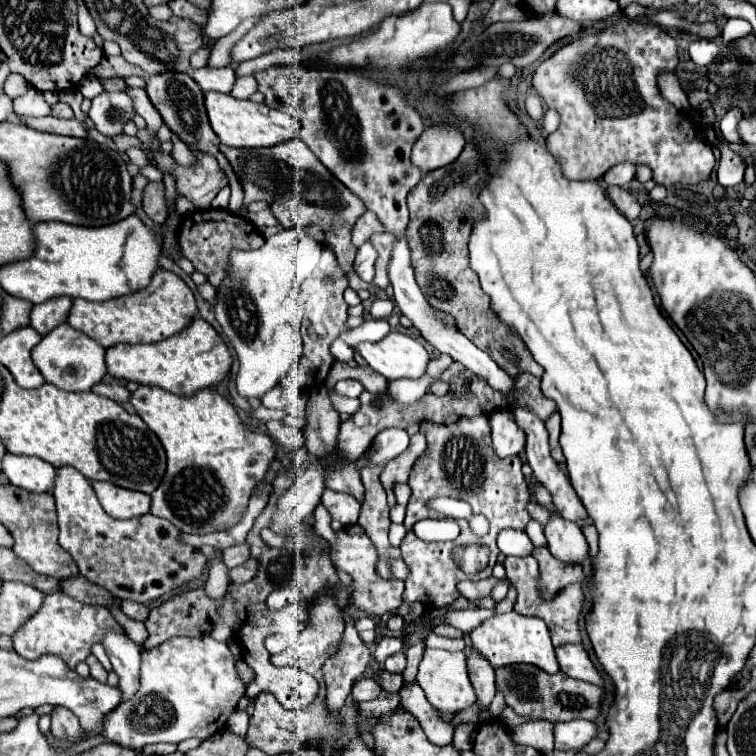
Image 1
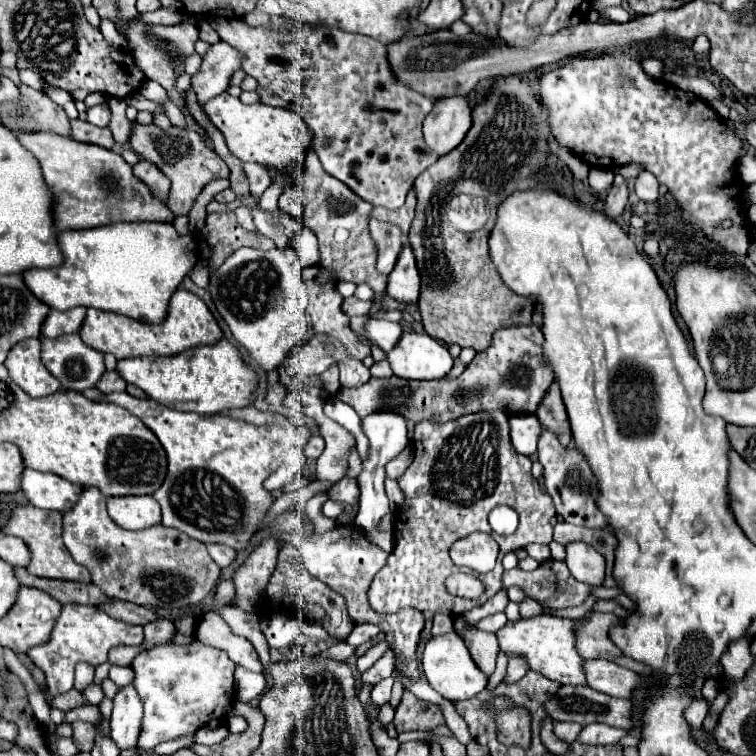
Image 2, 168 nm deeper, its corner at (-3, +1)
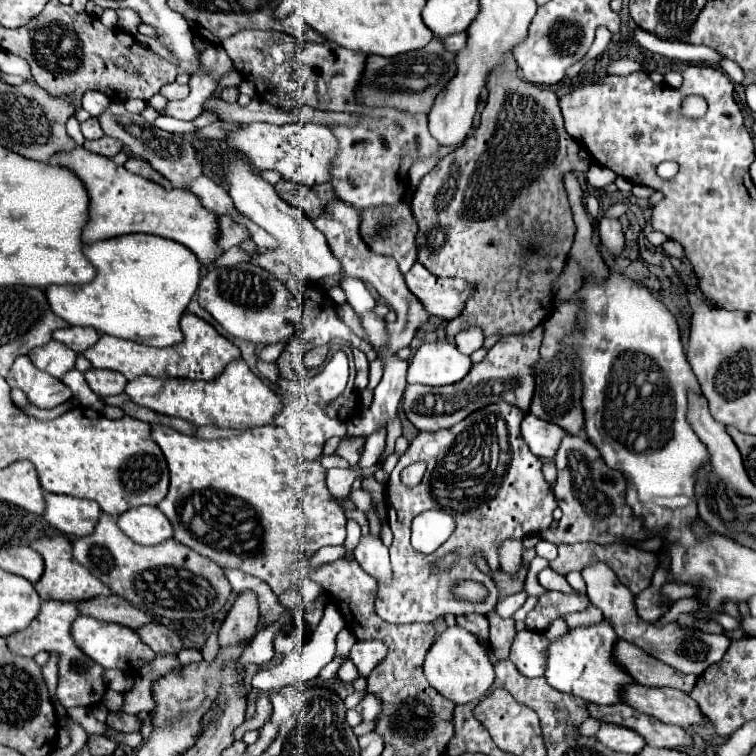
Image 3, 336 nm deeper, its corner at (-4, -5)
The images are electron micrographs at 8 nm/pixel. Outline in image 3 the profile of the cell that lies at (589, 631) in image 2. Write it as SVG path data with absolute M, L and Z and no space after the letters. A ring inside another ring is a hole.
M625 640L617 642L617 662L625 662L635 682L647 688L677 688L689 694L697 682L695 674L681 674Z

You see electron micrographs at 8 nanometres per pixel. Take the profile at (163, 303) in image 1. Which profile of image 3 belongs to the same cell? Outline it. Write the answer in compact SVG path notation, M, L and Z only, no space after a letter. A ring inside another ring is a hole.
M185 314L181 318L181 330L185 334L185 340L177 346L169 348L149 348L141 346L137 342L125 342L119 338L109 338L107 334L101 334L97 346L91 346L83 356L95 366L103 370L121 372L127 380L135 380L139 376L153 376L153 378L189 378L189 380L215 380L217 374L225 370L225 366L241 356L239 348L221 336L211 324L197 318L195 314Z

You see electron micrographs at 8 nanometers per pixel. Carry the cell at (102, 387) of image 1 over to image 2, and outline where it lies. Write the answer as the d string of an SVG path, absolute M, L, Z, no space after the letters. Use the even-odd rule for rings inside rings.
M104 372L104 376L100 378L100 382L96 384L96 388L104 394L112 394L112 392L124 392L126 390L126 382L116 374L116 372Z

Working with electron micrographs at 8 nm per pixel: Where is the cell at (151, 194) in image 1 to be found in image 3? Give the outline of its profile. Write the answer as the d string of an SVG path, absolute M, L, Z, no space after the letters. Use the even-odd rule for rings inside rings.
M129 158L123 166L125 166L129 172L139 174L139 176L143 176L143 178L147 178L147 180L153 180L153 182L157 182L157 184L165 186L165 188L169 186L169 180L167 180L167 178L163 178L157 170L153 170L153 168L151 168L151 164L149 164L149 162L145 162L145 160Z

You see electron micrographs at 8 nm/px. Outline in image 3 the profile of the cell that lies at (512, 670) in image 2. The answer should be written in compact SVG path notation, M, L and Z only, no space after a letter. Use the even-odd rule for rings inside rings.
M521 630L513 640L509 660L527 678L543 676L547 668L547 648L549 640L545 636L539 636L531 630Z

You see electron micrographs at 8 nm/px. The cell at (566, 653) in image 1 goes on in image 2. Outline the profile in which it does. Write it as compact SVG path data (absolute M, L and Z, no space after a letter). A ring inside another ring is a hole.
M588 658L582 666L590 688L616 698L630 698L630 692L640 680L636 672L604 658Z

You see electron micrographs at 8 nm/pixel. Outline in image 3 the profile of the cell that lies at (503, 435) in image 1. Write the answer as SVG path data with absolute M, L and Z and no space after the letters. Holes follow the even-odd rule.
M531 412L525 414L521 422L521 434L533 454L539 458L551 460L561 444L561 440L567 436L567 432L561 426L553 426L553 422L535 418Z

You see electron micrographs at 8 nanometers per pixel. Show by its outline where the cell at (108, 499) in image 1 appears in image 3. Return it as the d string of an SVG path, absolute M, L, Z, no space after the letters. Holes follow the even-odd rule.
M133 508L119 516L119 530L141 546L155 546L173 538L173 524L159 508Z

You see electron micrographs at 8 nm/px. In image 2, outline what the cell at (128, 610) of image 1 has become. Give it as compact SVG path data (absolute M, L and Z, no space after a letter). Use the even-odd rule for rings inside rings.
M166 618L152 620L152 622L144 624L144 648L148 650L156 644L170 642L170 638L174 634L176 634L176 630L172 628L172 620L166 620Z

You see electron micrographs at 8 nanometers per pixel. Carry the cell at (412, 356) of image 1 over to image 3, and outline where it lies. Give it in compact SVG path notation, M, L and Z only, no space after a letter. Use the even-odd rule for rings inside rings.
M451 342L421 344L411 358L407 382L423 386L447 386L461 382L471 368L471 358L461 354Z

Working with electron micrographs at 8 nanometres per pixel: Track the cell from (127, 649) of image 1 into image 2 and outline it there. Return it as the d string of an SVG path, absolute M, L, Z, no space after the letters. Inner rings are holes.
M128 684L114 696L114 710L110 718L110 736L120 750L136 746L136 736L140 734L142 720L142 700L134 688Z

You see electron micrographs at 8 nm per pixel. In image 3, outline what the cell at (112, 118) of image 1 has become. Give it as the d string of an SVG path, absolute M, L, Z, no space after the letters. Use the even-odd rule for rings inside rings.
M89 118L87 122L81 124L81 132L83 132L85 140L99 140L103 136L101 126L97 126L97 120L93 120L93 118Z

